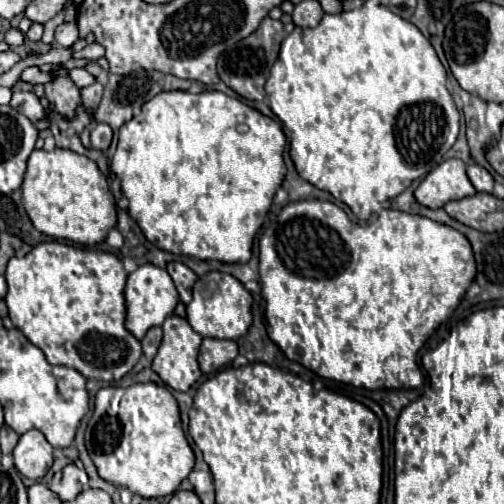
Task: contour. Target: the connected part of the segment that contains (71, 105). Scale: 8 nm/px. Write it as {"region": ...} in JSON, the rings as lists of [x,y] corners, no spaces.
{"region":[[[59,68],[57,78],[45,84],[45,98],[61,118],[73,120],[77,116],[77,104],[81,102],[79,88],[67,78],[65,68]]]}

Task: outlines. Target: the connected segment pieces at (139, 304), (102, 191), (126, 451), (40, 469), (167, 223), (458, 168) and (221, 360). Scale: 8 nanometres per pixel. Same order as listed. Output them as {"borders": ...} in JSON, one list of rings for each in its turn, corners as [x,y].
{"borders":[[[[143,264],[139,266],[133,274],[129,274],[127,278],[127,286],[125,286],[125,328],[137,338],[141,340],[141,336],[145,336],[145,332],[157,324],[163,324],[163,320],[173,314],[175,306],[179,302],[177,290],[173,286],[171,276],[167,274],[167,270],[157,268],[153,264]]],[[[33,150],[27,160],[27,172],[21,184],[21,192],[23,208],[33,226],[57,240],[93,246],[103,242],[107,232],[117,222],[113,196],[109,192],[105,176],[99,172],[93,160],[71,150]]],[[[153,382],[133,384],[127,388],[116,385],[101,388],[95,396],[93,416],[87,424],[85,446],[103,480],[115,484],[117,488],[129,488],[133,494],[139,494],[143,498],[159,498],[173,494],[181,480],[189,476],[195,464],[193,450],[181,428],[177,400],[165,386]]],[[[29,430],[19,438],[13,450],[13,458],[15,468],[23,476],[37,480],[43,478],[53,464],[53,446],[39,430]]],[[[181,90],[161,92],[161,94],[153,96],[149,102],[145,102],[141,112],[119,128],[119,144],[117,144],[113,160],[111,160],[111,170],[117,174],[117,178],[121,182],[121,190],[125,194],[125,198],[129,200],[129,216],[139,224],[139,228],[143,230],[145,238],[151,244],[155,244],[161,250],[167,250],[173,254],[183,254],[183,256],[193,256],[199,260],[245,264],[251,258],[253,240],[262,228],[263,218],[271,208],[273,196],[285,178],[285,164],[283,164],[285,142],[287,142],[287,138],[285,138],[279,122],[271,120],[269,116],[263,116],[259,110],[247,106],[239,98],[231,98],[231,96],[216,90],[201,92],[201,94],[189,94],[189,92],[181,92]]],[[[449,158],[443,164],[439,164],[415,188],[417,202],[435,210],[435,208],[443,208],[445,202],[473,196],[477,190],[469,182],[465,170],[467,164],[459,158]]],[[[203,338],[199,348],[199,368],[203,374],[215,374],[223,366],[231,364],[235,356],[237,356],[235,340]]]]}

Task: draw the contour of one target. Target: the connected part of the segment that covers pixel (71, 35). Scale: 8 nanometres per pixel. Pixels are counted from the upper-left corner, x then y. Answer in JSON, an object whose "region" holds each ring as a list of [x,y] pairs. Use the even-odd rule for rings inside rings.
{"region":[[[63,22],[63,24],[57,26],[57,30],[55,30],[55,42],[61,44],[63,48],[71,48],[77,38],[79,38],[77,22]]]}

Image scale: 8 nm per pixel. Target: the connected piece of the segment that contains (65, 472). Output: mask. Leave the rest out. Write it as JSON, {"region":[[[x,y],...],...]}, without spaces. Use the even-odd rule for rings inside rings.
{"region":[[[67,464],[59,474],[55,474],[49,482],[49,488],[63,500],[75,500],[75,496],[87,486],[87,474],[77,464]]]}

